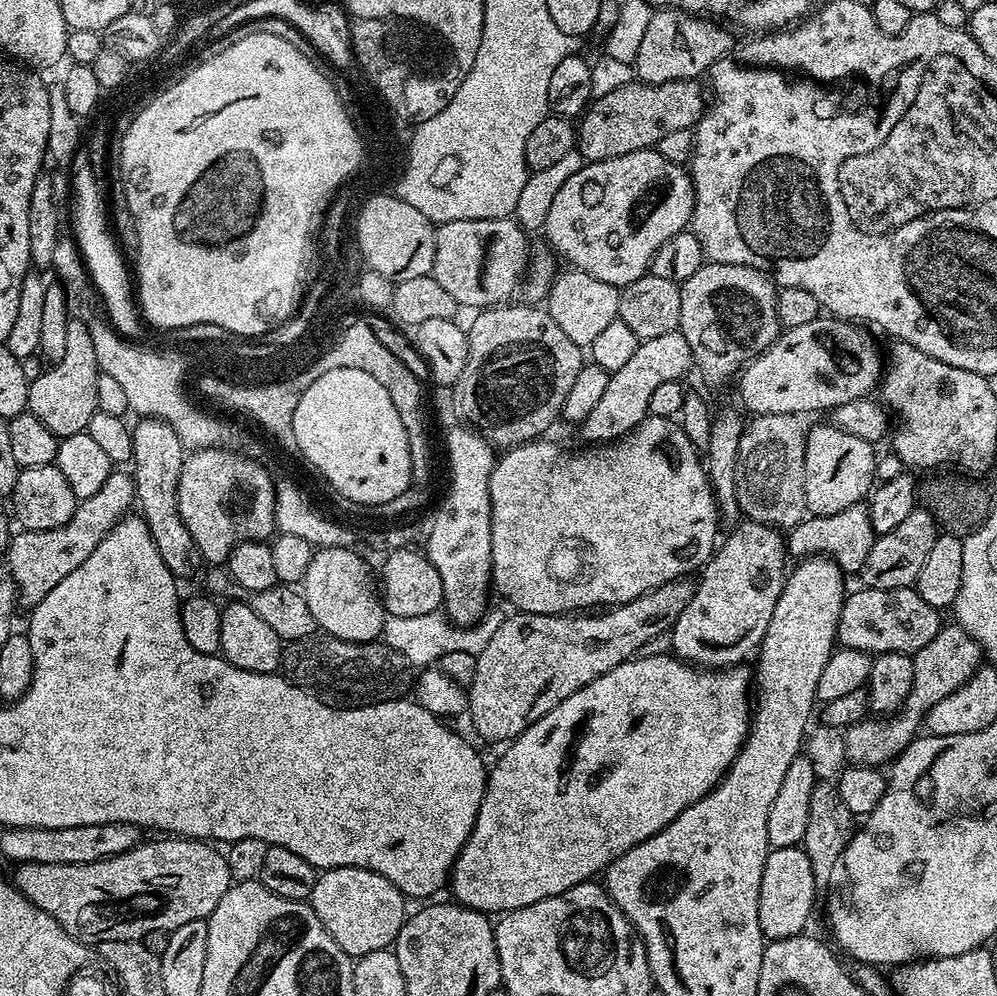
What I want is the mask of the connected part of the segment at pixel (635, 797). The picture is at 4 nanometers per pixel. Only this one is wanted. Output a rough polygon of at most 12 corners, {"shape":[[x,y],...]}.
{"shape":[[633,658],[488,773],[455,903],[591,881],[712,791],[748,666]]}

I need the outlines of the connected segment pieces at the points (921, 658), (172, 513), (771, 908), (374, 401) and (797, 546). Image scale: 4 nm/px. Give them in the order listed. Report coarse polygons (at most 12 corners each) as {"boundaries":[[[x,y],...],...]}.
{"boundaries":[[[959,624],[912,656],[900,711],[843,729],[852,764],[884,766],[916,739],[928,709],[981,667]],[[164,420],[131,425],[138,515],[183,578],[202,557],[178,510],[184,443]],[[803,847],[772,848],[758,922],[769,941],[801,935],[818,889]],[[330,370],[294,438],[361,506],[413,483],[402,418],[362,370]],[[867,503],[809,515],[787,533],[795,558],[826,556],[846,574],[876,538]]]}

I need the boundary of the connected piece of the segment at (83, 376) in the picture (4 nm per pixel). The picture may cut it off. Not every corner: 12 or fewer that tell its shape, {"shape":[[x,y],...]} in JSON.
{"shape":[[85,321],[28,386],[27,411],[57,438],[87,429],[101,373]]}

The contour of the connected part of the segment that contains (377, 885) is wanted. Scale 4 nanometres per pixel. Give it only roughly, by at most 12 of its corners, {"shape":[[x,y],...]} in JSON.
{"shape":[[365,868],[323,869],[310,903],[353,958],[391,949],[406,897]]}

